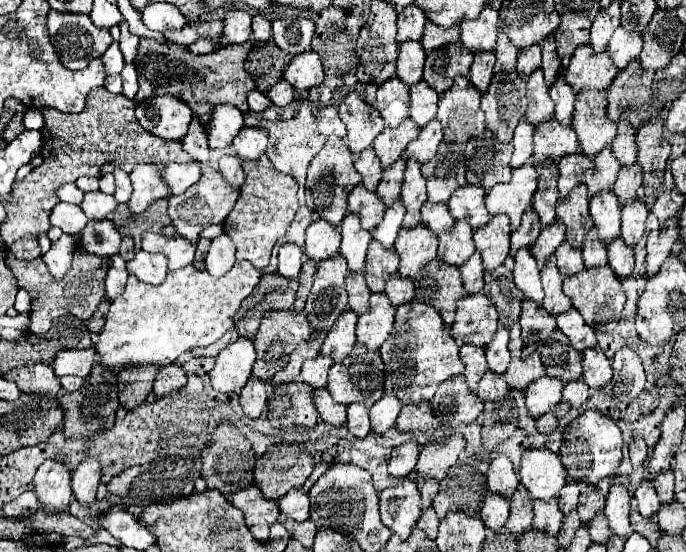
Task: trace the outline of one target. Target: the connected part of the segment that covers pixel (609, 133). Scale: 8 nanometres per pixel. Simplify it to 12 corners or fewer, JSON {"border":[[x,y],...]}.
{"border":[[578,92],[572,126],[584,156],[610,146],[606,94]]}

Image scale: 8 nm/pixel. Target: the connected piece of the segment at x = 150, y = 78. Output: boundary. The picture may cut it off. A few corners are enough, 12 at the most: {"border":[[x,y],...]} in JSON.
{"border":[[142,38],[134,100],[176,96],[200,124],[246,114],[252,42],[196,56]]}

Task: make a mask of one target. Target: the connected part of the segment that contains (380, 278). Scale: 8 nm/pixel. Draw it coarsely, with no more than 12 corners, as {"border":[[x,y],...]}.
{"border":[[370,242],[366,284],[384,292],[388,276],[398,272],[398,256]]}

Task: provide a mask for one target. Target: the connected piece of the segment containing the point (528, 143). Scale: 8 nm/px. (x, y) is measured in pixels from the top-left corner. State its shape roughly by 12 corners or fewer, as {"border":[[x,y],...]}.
{"border":[[522,118],[512,138],[512,170],[532,156],[534,126]]}

